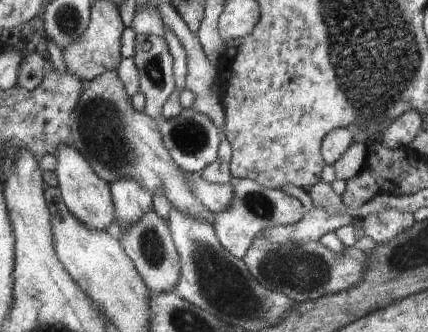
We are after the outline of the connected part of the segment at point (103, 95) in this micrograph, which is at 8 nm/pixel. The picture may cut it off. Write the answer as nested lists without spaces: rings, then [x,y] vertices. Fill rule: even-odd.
[[[109,70],[88,83],[80,93],[71,116],[69,143],[81,152],[93,172],[107,184],[119,178],[135,180],[149,192],[149,196],[163,192],[170,206],[175,206],[181,214],[205,220],[213,226],[215,213],[207,210],[195,198],[193,190],[189,190],[189,182],[185,178],[187,171],[173,162],[165,148],[159,125],[144,112],[133,108],[131,96],[125,92],[116,71]]]

